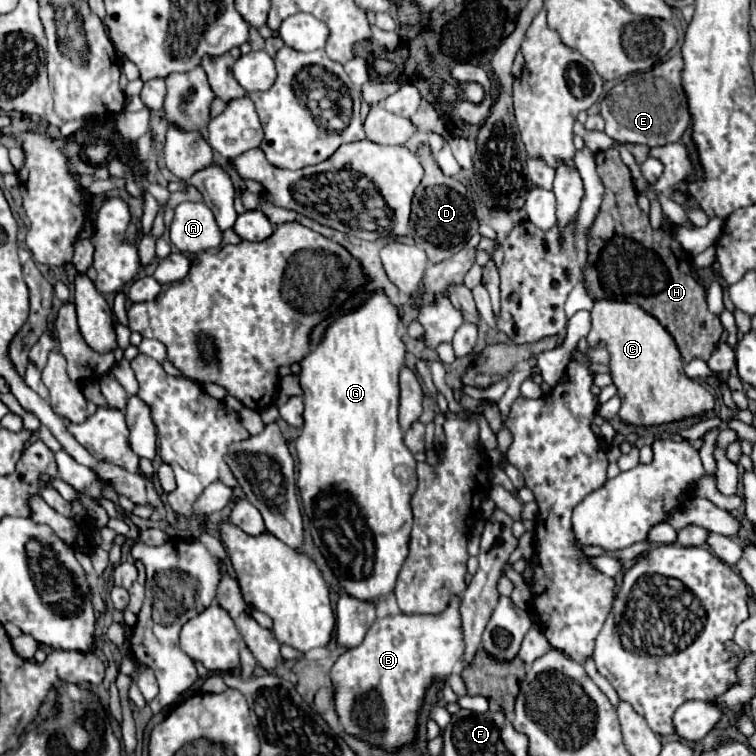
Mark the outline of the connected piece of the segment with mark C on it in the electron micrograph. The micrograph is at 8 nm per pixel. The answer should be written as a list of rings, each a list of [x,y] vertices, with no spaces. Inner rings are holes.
[[[599,299],[591,309],[591,317],[593,327],[587,341],[589,347],[597,347],[599,341],[607,343],[611,355],[611,377],[621,397],[619,417],[623,421],[631,425],[661,425],[713,409],[713,395],[699,381],[685,375],[683,359],[671,333],[653,315],[647,315],[643,307]]]

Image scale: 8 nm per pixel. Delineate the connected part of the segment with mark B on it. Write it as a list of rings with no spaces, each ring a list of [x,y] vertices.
[[[459,597],[451,599],[451,605],[439,615],[387,615],[371,625],[359,647],[347,649],[331,667],[335,713],[345,733],[365,741],[371,747],[385,749],[389,753],[399,751],[403,745],[411,745],[417,739],[417,717],[425,701],[425,693],[433,683],[445,683],[455,665],[463,657],[465,643],[461,633]]]

